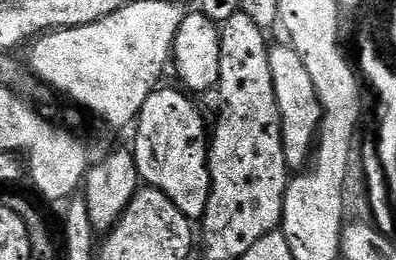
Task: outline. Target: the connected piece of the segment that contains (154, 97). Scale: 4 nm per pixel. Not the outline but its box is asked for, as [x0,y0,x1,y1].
[131,87,211,219]

